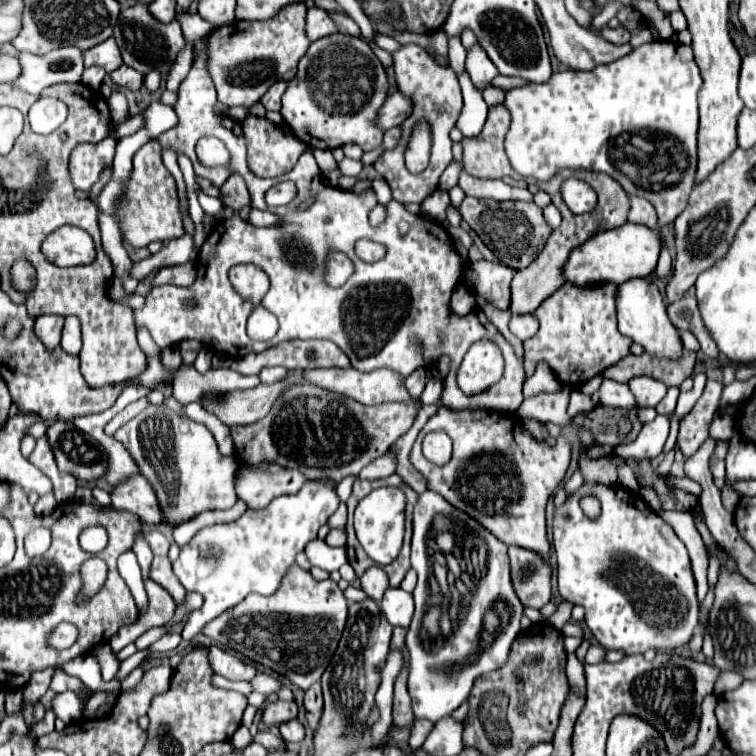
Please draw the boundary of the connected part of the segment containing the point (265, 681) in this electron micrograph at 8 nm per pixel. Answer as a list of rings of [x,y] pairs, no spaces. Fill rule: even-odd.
[[[258,673],[252,681],[254,689],[260,691],[260,693],[278,693],[282,689],[282,683],[270,675],[264,675],[264,673]]]

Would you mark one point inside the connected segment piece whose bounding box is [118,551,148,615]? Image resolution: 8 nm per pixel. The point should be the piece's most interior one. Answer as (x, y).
(128, 566)

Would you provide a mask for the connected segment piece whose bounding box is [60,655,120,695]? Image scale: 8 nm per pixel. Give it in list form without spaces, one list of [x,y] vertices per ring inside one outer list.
[[[82,655],[82,657],[70,659],[70,661],[66,661],[60,668],[68,675],[76,675],[76,677],[80,677],[82,683],[88,685],[92,691],[114,693],[114,695],[120,693],[120,683],[116,683],[116,681],[112,681],[112,683],[104,683],[104,681],[102,681],[100,667],[98,667],[96,659],[90,657],[90,655]]]

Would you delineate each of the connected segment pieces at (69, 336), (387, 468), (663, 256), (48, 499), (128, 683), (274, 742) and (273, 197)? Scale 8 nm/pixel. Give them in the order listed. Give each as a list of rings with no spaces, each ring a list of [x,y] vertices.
[[[68,317],[66,319],[60,347],[68,355],[78,355],[80,353],[80,349],[82,349],[82,337],[80,337],[80,325],[78,325],[78,319],[76,317]]]
[[[386,451],[382,457],[372,461],[370,465],[366,465],[358,477],[382,479],[382,477],[392,475],[394,471],[396,471],[396,455],[394,455],[394,451]]]
[[[664,245],[664,247],[662,247],[662,251],[660,251],[660,259],[658,259],[658,267],[656,267],[656,275],[658,275],[658,277],[666,279],[666,277],[670,275],[670,269],[672,269],[672,267],[670,267],[670,261],[672,261],[672,259],[670,259],[670,253],[668,253],[668,247]]]
[[[50,493],[50,495],[46,495],[46,497],[40,497],[38,499],[38,503],[34,505],[34,511],[36,511],[36,515],[38,517],[42,517],[42,515],[48,515],[50,511],[54,511],[56,509],[56,499],[54,499],[54,495]]]
[[[143,662],[124,679],[124,681],[122,682],[121,691],[126,691],[130,688],[134,688],[135,685],[137,685],[141,681],[144,675],[142,664]]]
[[[264,731],[264,733],[258,733],[256,737],[254,737],[254,741],[256,743],[260,743],[260,745],[264,745],[266,749],[274,749],[274,747],[280,747],[280,745],[286,745],[282,739],[278,739],[276,735],[272,735],[270,731]]]
[[[282,181],[274,187],[268,189],[266,193],[266,203],[268,205],[288,205],[290,201],[294,201],[296,197],[297,188],[292,181]]]

